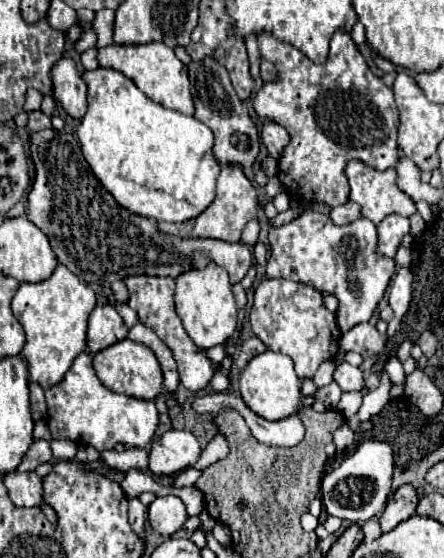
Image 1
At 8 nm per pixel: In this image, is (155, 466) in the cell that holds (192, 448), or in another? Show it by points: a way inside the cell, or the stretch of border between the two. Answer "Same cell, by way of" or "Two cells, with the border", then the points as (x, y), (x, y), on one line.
Same cell, by way of (185, 456), (163, 466)

